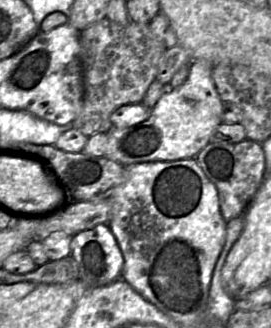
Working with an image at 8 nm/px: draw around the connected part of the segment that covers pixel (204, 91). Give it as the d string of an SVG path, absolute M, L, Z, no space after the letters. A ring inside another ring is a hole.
M193 59L187 80L181 86L167 90L147 120L131 127L113 128L108 132L105 157L123 166L195 158L210 143L210 137L222 123L224 102L212 78L213 68L214 64L210 61Z

